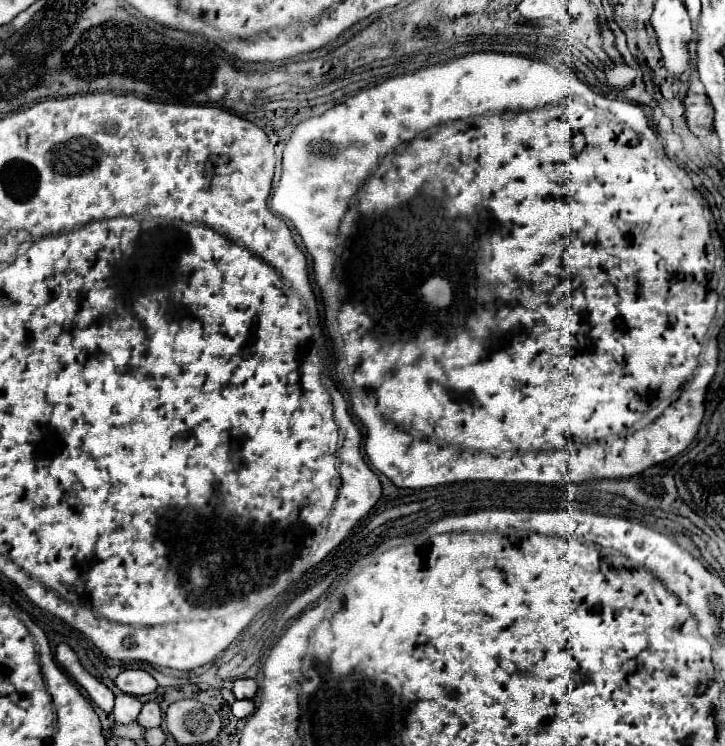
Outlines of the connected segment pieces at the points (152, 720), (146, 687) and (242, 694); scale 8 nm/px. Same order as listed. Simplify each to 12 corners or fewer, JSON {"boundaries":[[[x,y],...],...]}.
{"boundaries":[[[145,702],[137,722],[143,728],[161,724],[157,702]],[[123,670],[115,684],[131,696],[151,694],[155,678],[145,670]],[[251,678],[233,682],[235,698],[255,698],[257,684]]]}

